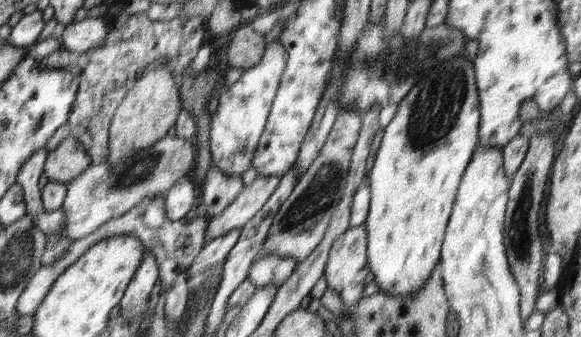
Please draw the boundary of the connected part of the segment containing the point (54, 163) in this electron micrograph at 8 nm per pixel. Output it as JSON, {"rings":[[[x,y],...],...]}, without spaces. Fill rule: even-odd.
{"rings":[[[70,136],[63,140],[58,148],[47,152],[43,172],[49,181],[68,183],[81,176],[90,164],[90,156],[82,148],[80,140]]]}

